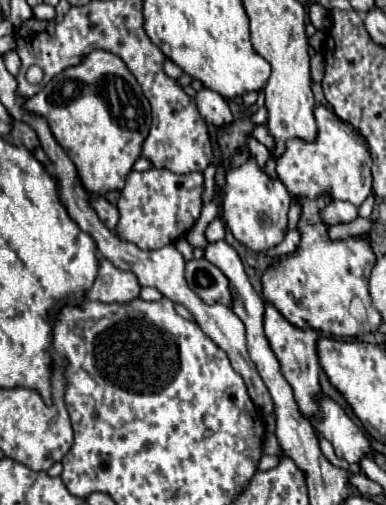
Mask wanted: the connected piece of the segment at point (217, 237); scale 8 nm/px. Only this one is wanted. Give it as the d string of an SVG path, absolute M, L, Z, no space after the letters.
M219 217L213 219L211 225L207 227L205 235L207 235L207 241L209 241L209 243L213 243L213 241L221 241L221 239L225 237L225 223L223 223L223 219L219 219Z

